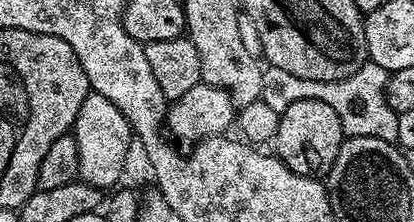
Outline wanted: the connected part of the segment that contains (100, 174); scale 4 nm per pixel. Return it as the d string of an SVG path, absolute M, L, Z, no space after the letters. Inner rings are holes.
M90 91L84 98L84 106L80 106L80 114L76 114L76 122L72 129L76 138L76 150L80 150L79 177L83 184L91 184L103 190L110 190L119 183L122 171L126 168L126 155L132 144L132 129L128 118L104 94Z

